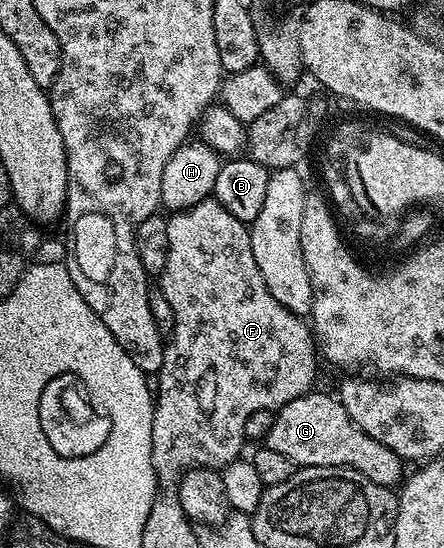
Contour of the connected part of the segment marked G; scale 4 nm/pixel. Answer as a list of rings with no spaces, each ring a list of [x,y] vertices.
[[[310,391],[299,399],[291,399],[291,403],[274,412],[274,422],[263,440],[264,448],[287,455],[287,459],[291,459],[299,467],[330,465],[354,469],[359,471],[359,475],[367,475],[371,483],[396,486],[403,477],[402,457],[395,455],[391,447],[383,447],[379,439],[371,439],[371,435],[364,433],[351,419],[351,415],[347,415],[347,411],[334,394],[332,397],[329,393],[317,392]]]

